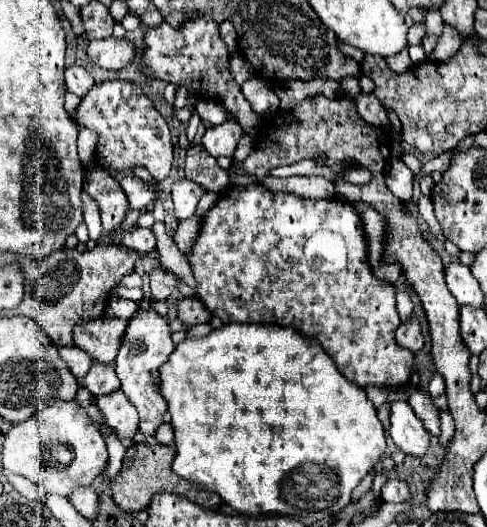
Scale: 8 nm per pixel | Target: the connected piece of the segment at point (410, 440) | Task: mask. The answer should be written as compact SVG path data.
M392 401L390 405L390 437L406 455L424 457L430 449L430 433L414 415L408 401Z

